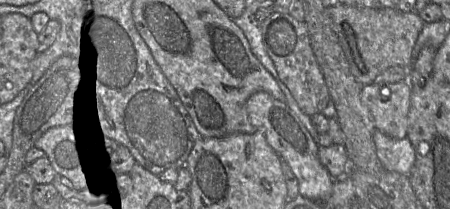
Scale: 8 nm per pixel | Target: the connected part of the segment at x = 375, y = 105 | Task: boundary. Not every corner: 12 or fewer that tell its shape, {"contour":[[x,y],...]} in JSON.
{"contour":[[408,80],[363,85],[377,130],[407,137]]}

